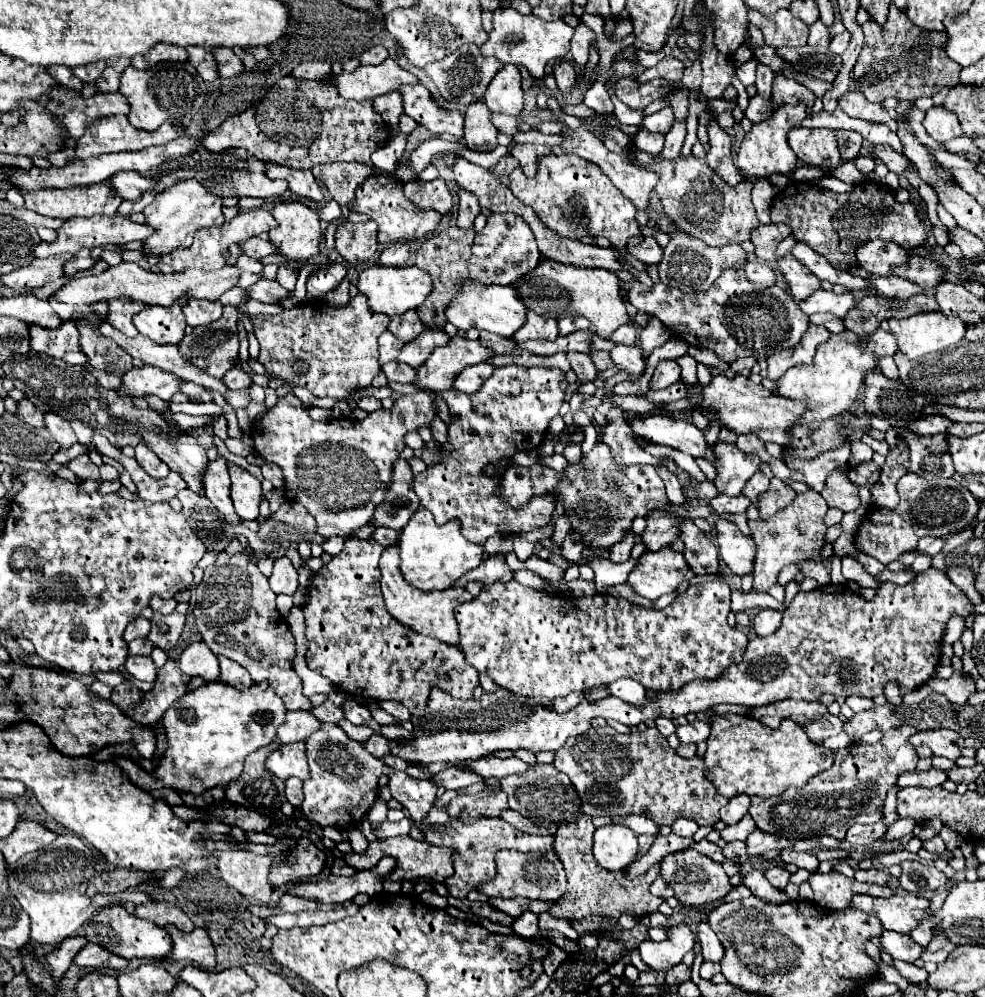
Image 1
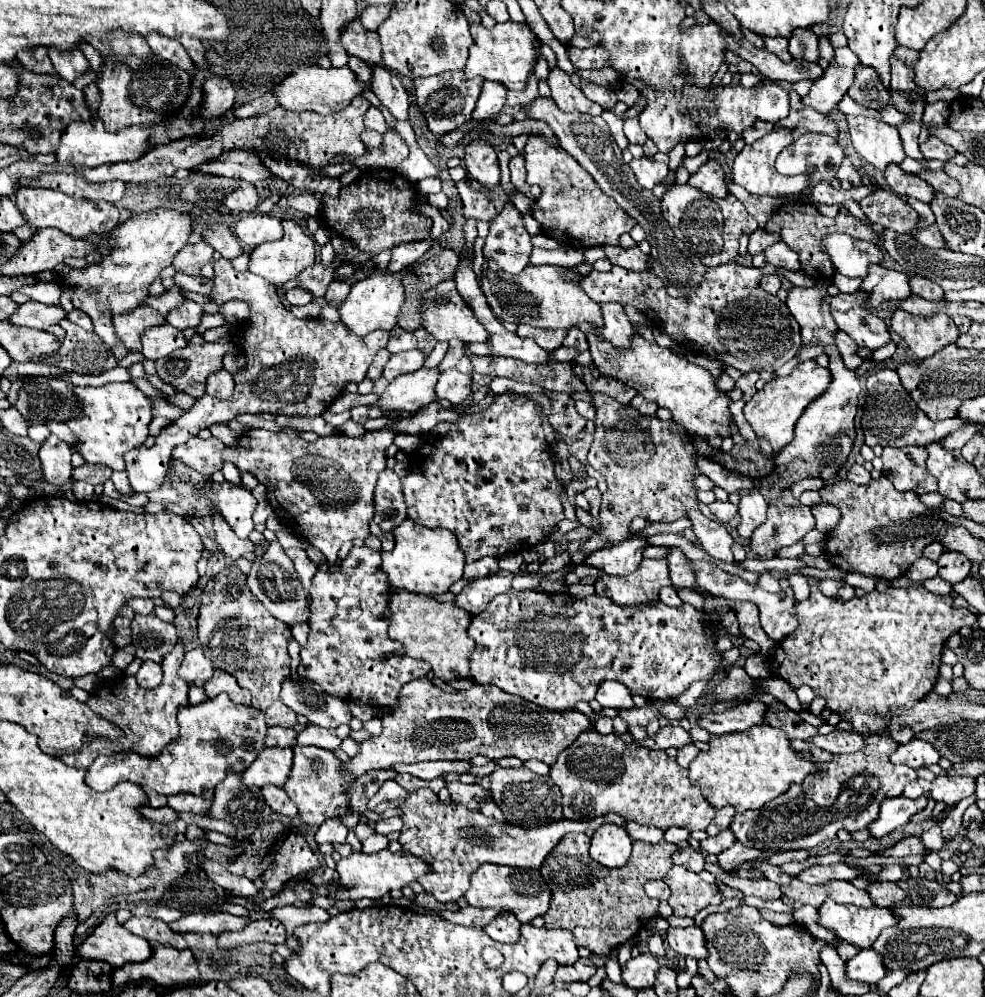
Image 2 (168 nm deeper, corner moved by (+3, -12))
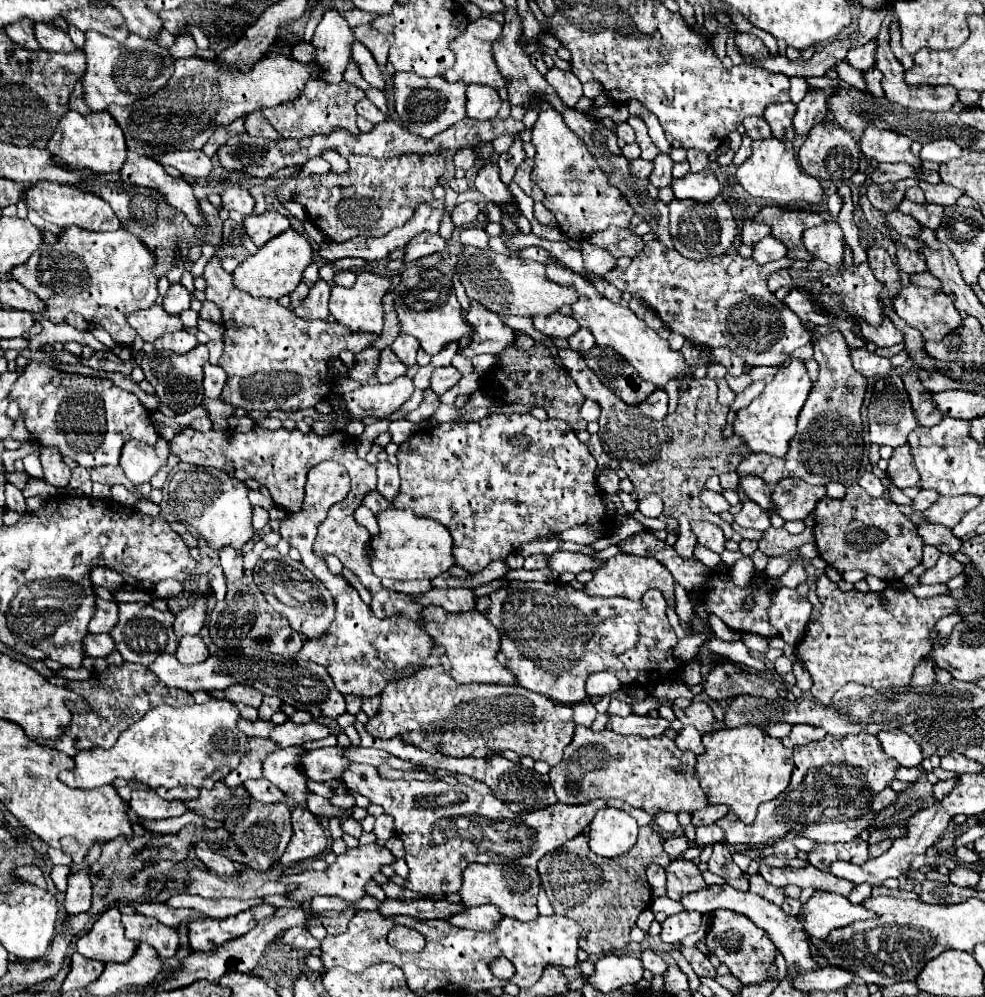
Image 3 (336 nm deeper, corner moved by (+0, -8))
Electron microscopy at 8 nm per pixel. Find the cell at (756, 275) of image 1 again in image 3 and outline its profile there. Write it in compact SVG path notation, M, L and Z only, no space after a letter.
M778 271L778 273L772 273L768 277L768 289L770 291L776 291L780 287L792 287L792 279L790 279L788 271Z

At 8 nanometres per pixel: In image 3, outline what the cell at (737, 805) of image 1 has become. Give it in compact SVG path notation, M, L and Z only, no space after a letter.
M708 805L692 815L692 821L696 827L700 825L714 825L718 819L722 819L728 813L728 807L724 805Z

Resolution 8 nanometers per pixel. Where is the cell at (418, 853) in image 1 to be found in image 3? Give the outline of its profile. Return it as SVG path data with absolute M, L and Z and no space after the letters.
M376 843L360 845L358 849L348 849L346 853L338 855L338 859L326 871L302 871L298 875L290 875L286 883L296 883L298 889L294 893L288 893L288 897L302 903L316 895L334 895L354 903L366 895L366 883L372 881L372 877L380 873L384 865L394 865L394 863L396 863L396 857L386 847L380 847Z

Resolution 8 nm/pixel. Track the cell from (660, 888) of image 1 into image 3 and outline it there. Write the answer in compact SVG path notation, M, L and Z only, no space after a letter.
M648 865L646 877L648 877L648 883L650 883L654 889L656 889L656 887L666 887L664 867L660 867L660 865Z

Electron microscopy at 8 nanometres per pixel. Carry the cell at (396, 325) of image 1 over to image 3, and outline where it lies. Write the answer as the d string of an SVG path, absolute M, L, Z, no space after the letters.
M400 333L390 347L392 347L392 351L400 357L400 361L402 361L404 365L412 367L412 365L416 363L416 351L420 349L420 341L412 339L412 335Z

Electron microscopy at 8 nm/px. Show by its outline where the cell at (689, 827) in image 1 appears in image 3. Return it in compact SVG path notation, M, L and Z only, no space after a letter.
M662 813L662 815L656 815L656 825L660 825L664 831L668 833L674 833L680 823L678 823L678 815L676 813Z

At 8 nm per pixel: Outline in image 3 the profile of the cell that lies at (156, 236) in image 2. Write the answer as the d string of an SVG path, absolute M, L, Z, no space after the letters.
M68 227L60 233L56 245L42 245L24 263L12 269L12 275L26 289L34 291L44 303L44 317L62 323L66 313L76 311L88 323L102 325L116 345L132 345L136 333L126 323L126 315L148 309L158 297L158 277L154 275L156 255L132 233L118 229L112 233L92 233L80 227Z

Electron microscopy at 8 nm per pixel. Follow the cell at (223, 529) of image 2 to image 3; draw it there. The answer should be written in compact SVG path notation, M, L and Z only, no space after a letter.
M224 547L224 551L220 551L220 565L224 569L224 575L226 575L228 583L232 583L236 579L242 579L242 575L244 575L242 557L236 551L232 551L232 547Z

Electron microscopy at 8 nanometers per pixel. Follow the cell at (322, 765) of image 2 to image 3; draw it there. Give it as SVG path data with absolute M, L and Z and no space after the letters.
M302 745L278 749L276 753L264 759L264 777L282 789L288 797L292 797L298 805L306 807L308 795L308 777L300 771L300 759L304 757L306 749Z

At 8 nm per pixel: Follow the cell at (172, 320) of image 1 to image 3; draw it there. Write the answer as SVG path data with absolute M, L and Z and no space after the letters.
M184 329L182 331L174 331L174 333L164 333L160 339L154 341L154 349L158 349L158 351L168 349L168 351L174 351L178 355L190 351L196 345L198 345L196 335L190 333L190 331L184 331Z

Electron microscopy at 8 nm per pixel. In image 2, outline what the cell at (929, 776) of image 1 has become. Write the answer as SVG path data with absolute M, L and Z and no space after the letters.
M905 797L885 799L885 803L881 803L881 811L879 811L877 819L867 825L867 831L873 837L885 837L889 831L905 825L915 813L923 811L925 807L927 807L925 797L919 797L919 799L905 799Z

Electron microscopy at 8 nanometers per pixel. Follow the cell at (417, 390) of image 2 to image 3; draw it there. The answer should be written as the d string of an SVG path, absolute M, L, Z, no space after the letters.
M412 377L394 379L388 385L362 385L356 391L344 395L346 409L352 417L388 417L400 409L414 393Z

